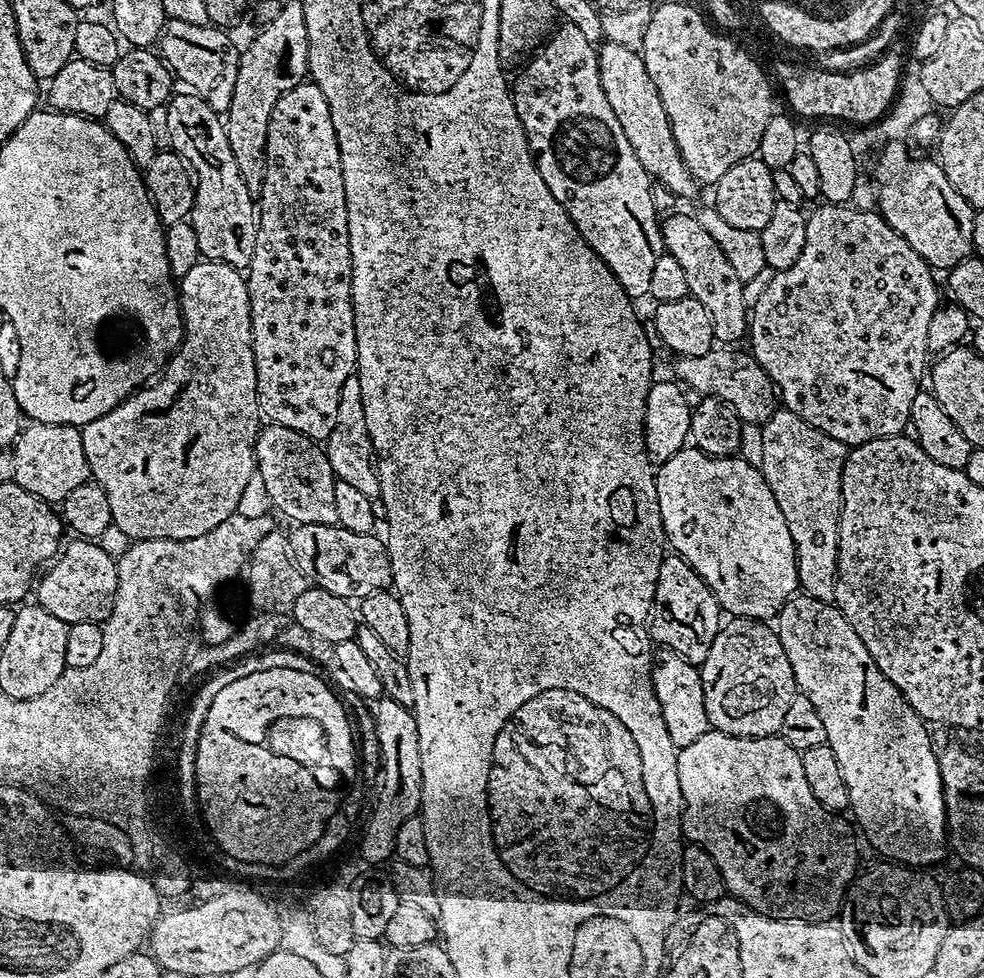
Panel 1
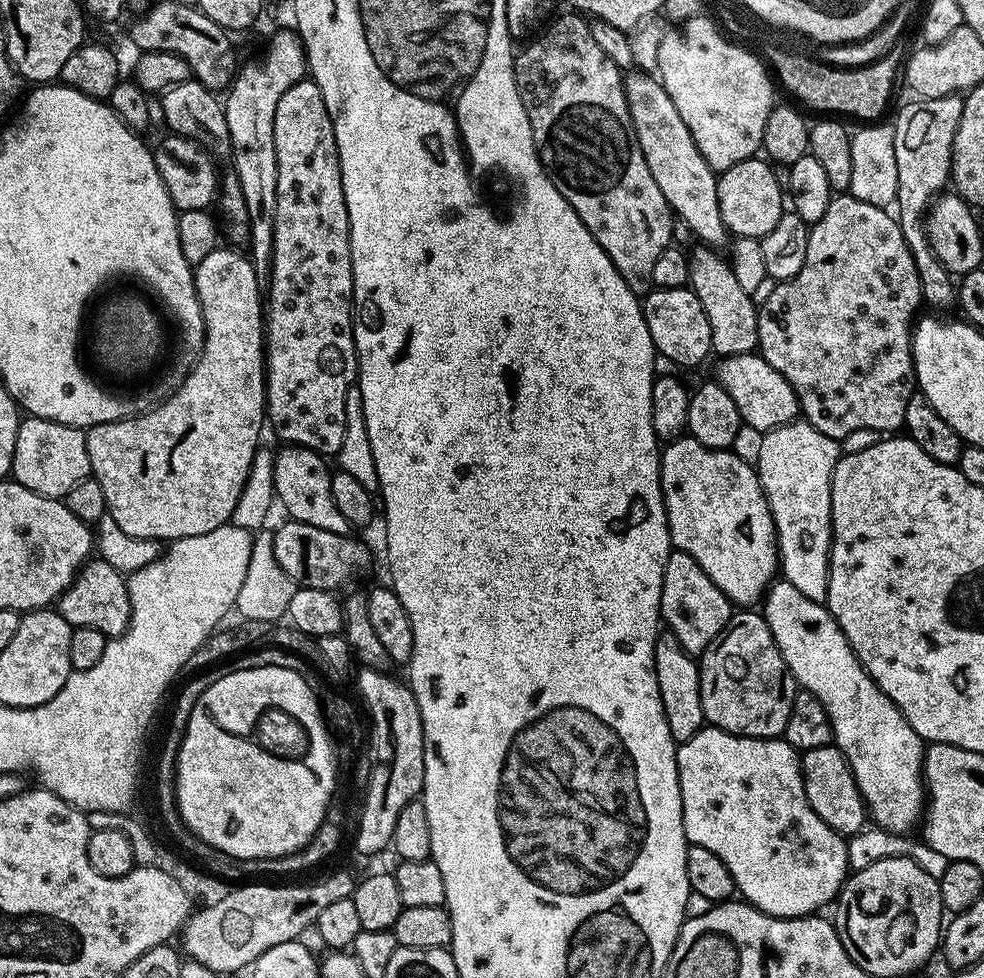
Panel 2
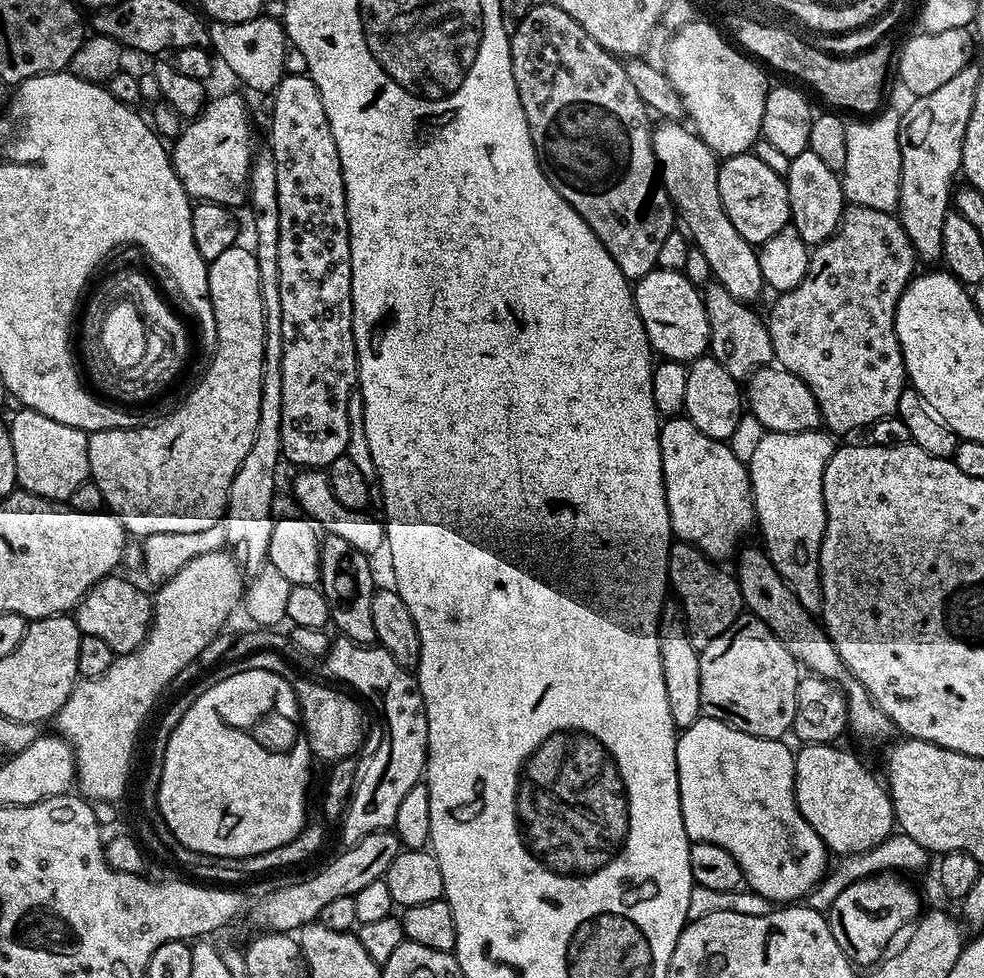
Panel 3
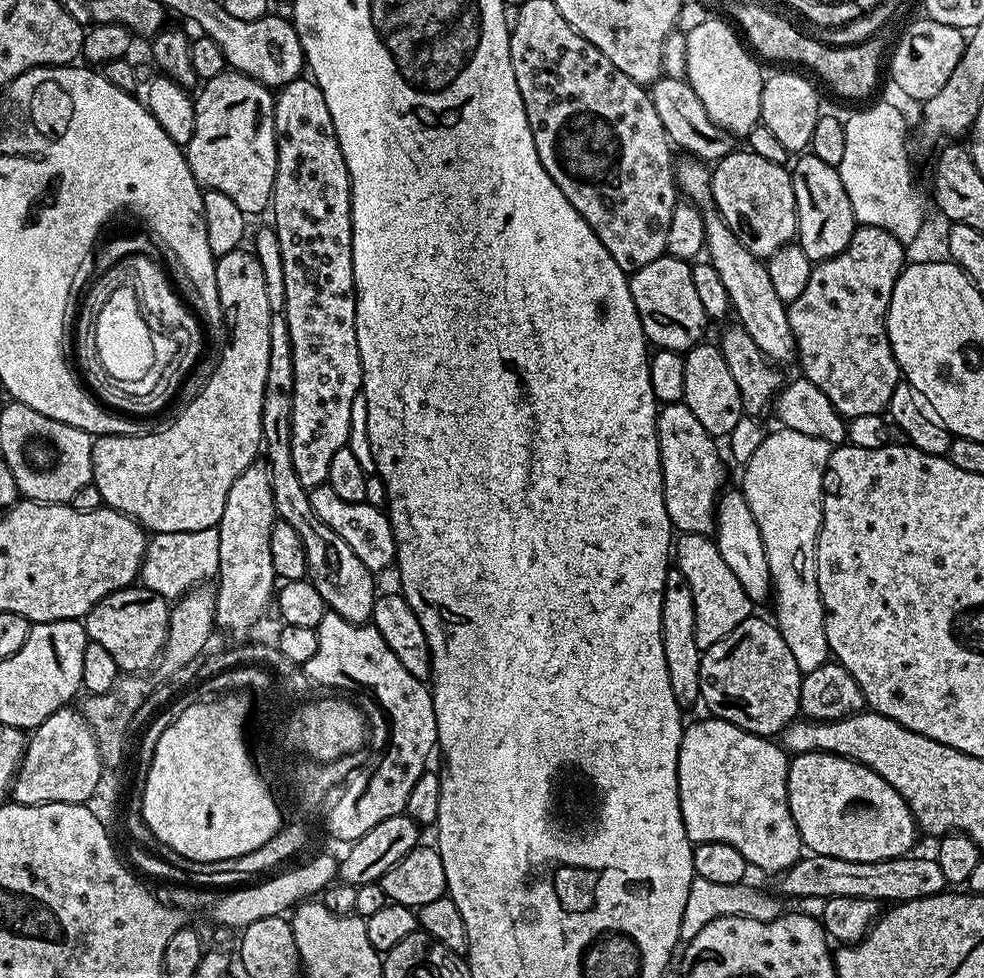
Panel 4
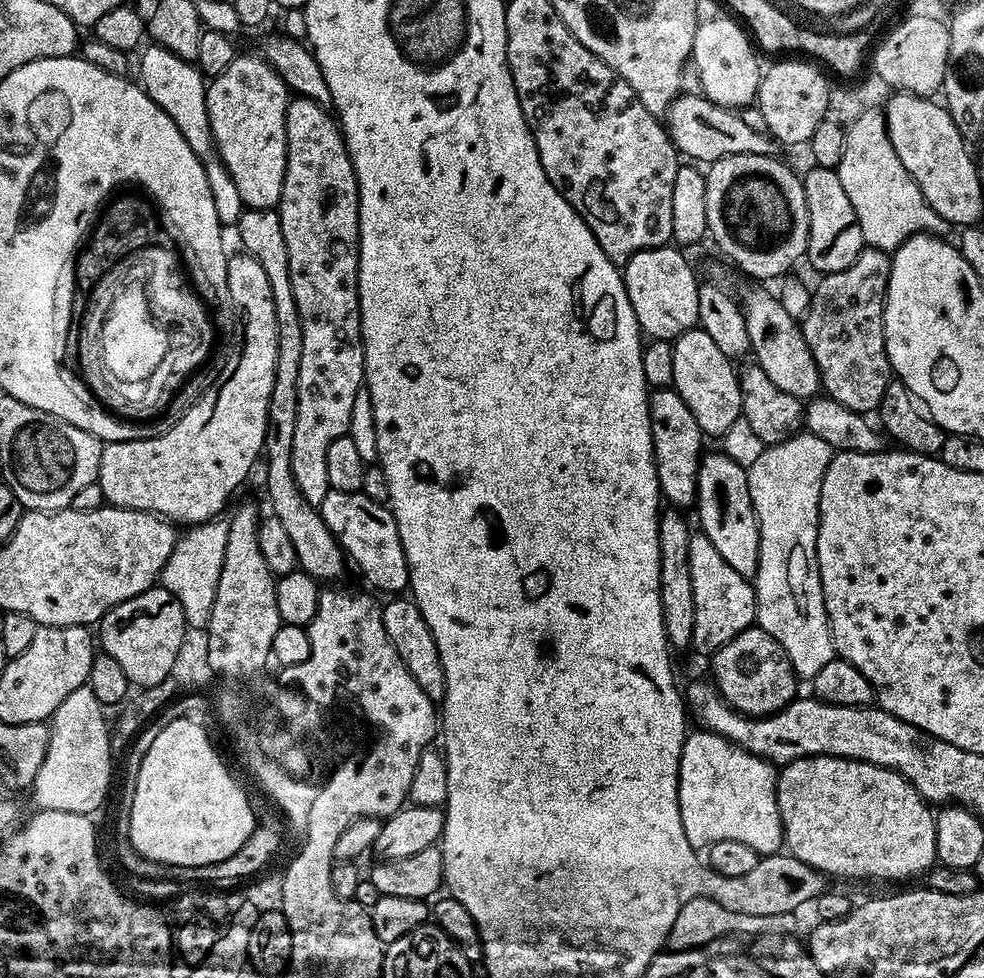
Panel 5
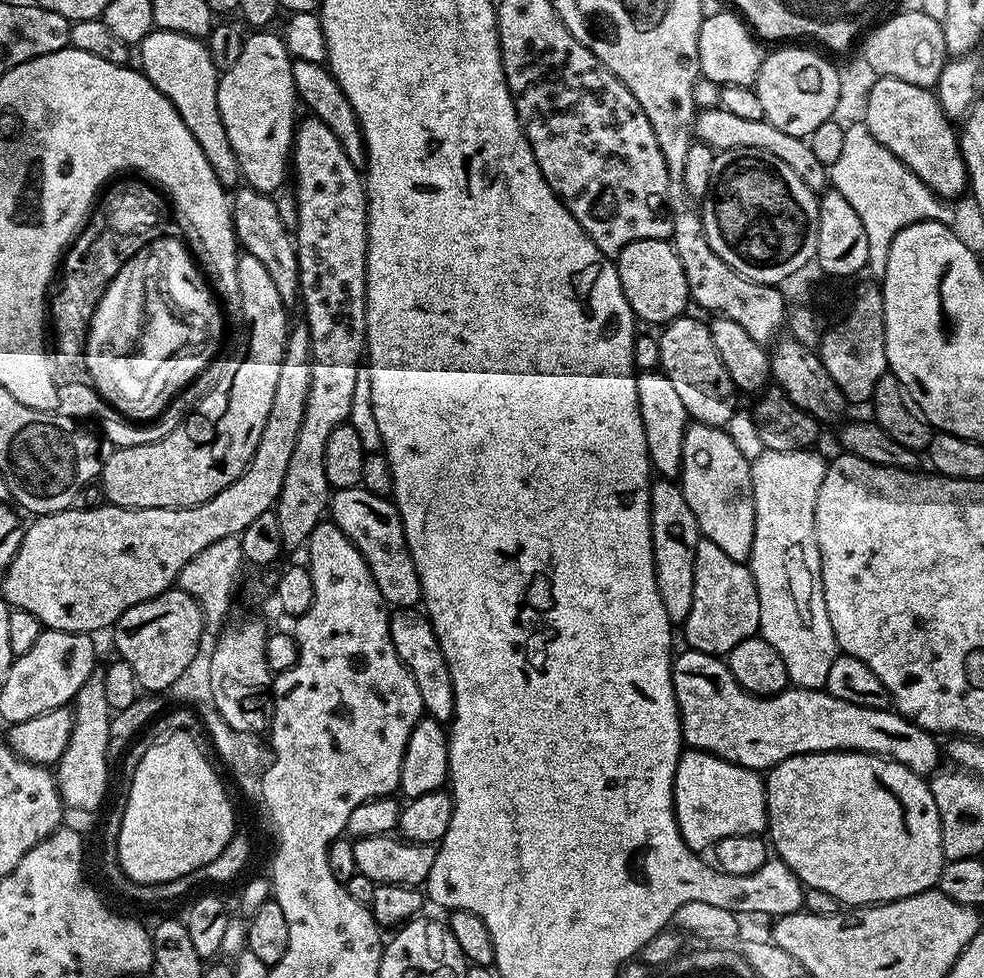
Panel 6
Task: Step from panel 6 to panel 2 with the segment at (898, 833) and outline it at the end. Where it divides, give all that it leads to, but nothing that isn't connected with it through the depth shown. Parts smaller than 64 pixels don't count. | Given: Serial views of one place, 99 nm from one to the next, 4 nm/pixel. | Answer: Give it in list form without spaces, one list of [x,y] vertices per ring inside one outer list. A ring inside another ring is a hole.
[[[827,744],[803,753],[800,771],[804,773],[806,798],[814,810],[814,814],[818,814],[818,818],[822,818],[822,822],[826,822],[826,826],[830,826],[845,838],[855,835],[865,827],[864,800],[860,796],[856,779],[848,765],[848,759],[840,753],[839,748]]]

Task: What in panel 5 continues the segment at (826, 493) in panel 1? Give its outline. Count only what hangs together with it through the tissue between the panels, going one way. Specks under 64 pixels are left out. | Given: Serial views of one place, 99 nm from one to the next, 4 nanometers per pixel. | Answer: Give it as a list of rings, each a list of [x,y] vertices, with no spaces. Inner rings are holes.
[[[801,430],[786,442],[767,445],[754,466],[746,469],[760,527],[760,557],[754,577],[756,624],[786,650],[790,666],[804,682],[812,681],[836,656],[816,561],[822,478],[833,455],[833,448],[822,438]]]

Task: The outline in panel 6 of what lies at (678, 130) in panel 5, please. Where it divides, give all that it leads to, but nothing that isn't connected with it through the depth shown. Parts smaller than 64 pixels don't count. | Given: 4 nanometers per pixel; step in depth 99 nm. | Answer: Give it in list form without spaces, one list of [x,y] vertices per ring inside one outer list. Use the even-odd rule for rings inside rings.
[[[723,108],[701,109],[694,125],[695,137],[703,144],[710,145],[715,151],[735,151],[738,148],[757,149],[769,152],[772,157],[781,158],[794,170],[794,174],[815,193],[821,193],[828,184],[827,167],[818,161],[808,143],[801,137],[785,134],[767,120],[746,120]]]

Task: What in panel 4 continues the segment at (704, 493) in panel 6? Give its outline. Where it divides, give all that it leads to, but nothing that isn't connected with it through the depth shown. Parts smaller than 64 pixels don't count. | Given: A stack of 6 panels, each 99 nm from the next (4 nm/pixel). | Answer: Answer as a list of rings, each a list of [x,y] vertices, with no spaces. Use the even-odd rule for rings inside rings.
[[[721,491],[716,502],[716,526],[714,539],[718,550],[725,560],[726,566],[734,573],[734,578],[742,582],[742,590],[754,602],[760,602],[773,595],[772,575],[766,562],[766,546],[762,546],[762,534],[758,530],[758,522],[754,522],[754,514],[750,514],[750,506],[746,502],[743,491]]]

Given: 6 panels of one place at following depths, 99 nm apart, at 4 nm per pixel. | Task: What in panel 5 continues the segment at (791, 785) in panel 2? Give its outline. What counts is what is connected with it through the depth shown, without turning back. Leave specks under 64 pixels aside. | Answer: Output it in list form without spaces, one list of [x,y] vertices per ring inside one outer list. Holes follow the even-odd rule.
[[[707,730],[695,731],[689,731],[684,738],[678,786],[682,830],[686,830],[689,846],[695,850],[707,850],[714,842],[746,842],[746,846],[760,857],[777,855],[784,848],[784,827],[776,797],[777,765],[718,734]]]

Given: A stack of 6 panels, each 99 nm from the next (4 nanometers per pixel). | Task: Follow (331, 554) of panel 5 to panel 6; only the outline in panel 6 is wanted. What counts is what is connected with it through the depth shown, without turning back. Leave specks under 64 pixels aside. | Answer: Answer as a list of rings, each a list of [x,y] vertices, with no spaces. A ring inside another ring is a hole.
[[[247,186],[239,187],[232,198],[233,220],[235,222],[236,239],[239,247],[258,262],[270,274],[278,294],[282,297],[285,308],[292,310],[297,307],[300,298],[300,275],[298,274],[298,258],[296,242],[286,230],[284,220],[273,197],[267,193],[254,191]]]

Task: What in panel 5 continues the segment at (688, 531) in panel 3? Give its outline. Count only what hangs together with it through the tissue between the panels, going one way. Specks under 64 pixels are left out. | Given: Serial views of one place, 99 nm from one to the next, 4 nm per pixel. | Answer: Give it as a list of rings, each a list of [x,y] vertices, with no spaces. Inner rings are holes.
[[[671,387],[655,389],[648,397],[648,409],[660,495],[667,503],[668,500],[672,503],[669,505],[673,509],[691,509],[696,502],[696,472],[702,459],[702,433],[698,422],[694,422],[694,414],[690,414],[686,402],[682,402],[680,395]]]

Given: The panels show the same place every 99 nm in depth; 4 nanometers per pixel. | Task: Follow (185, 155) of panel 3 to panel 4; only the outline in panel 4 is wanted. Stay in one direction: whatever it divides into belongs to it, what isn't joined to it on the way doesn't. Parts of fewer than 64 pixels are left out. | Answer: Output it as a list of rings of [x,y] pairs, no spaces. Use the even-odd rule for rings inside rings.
[[[226,70],[218,74],[218,78],[203,81],[202,87],[195,93],[194,103],[196,106],[194,134],[186,146],[186,155],[190,170],[200,183],[201,189],[234,198],[238,210],[242,210],[249,218],[255,218],[259,212],[267,213],[272,202],[274,178],[278,170],[278,146],[274,122],[276,98],[273,89],[246,74]]]

